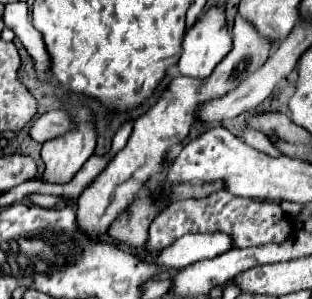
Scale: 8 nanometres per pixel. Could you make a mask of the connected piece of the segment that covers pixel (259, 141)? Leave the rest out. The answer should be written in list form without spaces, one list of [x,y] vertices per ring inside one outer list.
[[[247,129],[243,141],[245,141],[247,145],[251,145],[253,149],[257,149],[257,151],[261,151],[261,153],[267,153],[267,155],[271,155],[271,157],[281,155],[281,153],[273,147],[273,143],[271,143],[263,133],[259,133],[259,131],[251,131],[251,129]]]

